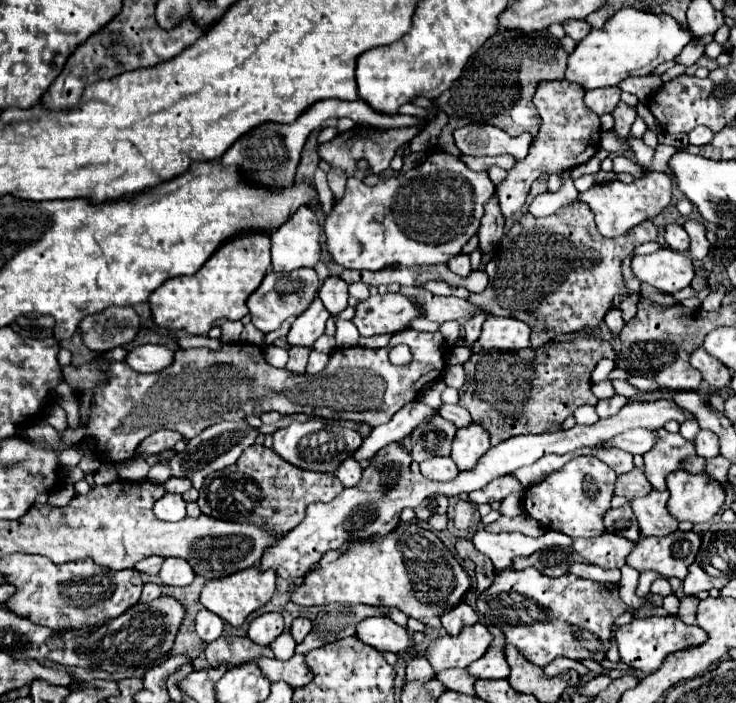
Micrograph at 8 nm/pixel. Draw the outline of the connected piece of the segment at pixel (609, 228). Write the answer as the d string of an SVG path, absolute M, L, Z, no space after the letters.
M651 171L643 179L635 179L633 183L625 185L621 181L605 181L605 183L595 183L591 189L579 193L579 199L589 205L589 209L595 215L595 225L603 237L619 237L625 235L631 227L655 219L671 201L671 189L673 181L667 173L657 173Z

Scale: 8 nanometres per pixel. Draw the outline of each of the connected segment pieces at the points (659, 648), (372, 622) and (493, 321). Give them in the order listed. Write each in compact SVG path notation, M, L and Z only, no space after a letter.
M647 617L647 619L633 619L627 625L621 625L615 633L615 641L619 647L621 661L637 671L643 671L645 675L651 675L657 671L665 657L695 645L701 645L707 641L707 633L699 625L687 625L679 617Z
M369 617L357 625L355 637L377 651L401 653L411 645L411 637L389 617Z
M489 315L483 323L479 345L483 351L519 351L529 347L529 325L511 317Z

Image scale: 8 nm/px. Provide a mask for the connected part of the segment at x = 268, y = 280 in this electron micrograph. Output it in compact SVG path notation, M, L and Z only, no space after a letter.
M309 267L295 269L291 273L269 271L265 275L263 283L247 299L247 307L249 307L249 313L251 313L251 323L263 333L275 331L285 319L297 317L309 307L309 303L317 295L317 285L319 285L317 283L317 273L313 269L309 269Z

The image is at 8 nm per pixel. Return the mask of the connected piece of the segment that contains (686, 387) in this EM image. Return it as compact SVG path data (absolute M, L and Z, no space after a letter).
M639 299L637 315L623 325L621 353L617 355L619 367L631 375L655 379L661 387L673 391L695 391L701 385L701 373L691 367L689 353L699 347L697 335L691 333L691 317L683 305L659 305L649 299Z

